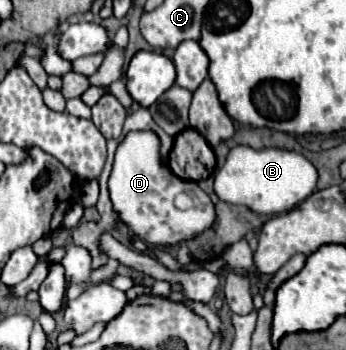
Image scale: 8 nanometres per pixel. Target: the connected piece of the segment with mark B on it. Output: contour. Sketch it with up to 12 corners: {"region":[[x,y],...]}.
{"region":[[235,146],[215,172],[223,202],[281,214],[313,194],[305,156]]}

